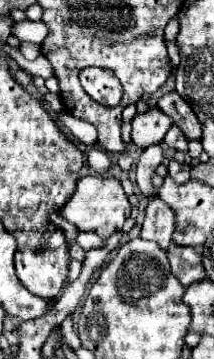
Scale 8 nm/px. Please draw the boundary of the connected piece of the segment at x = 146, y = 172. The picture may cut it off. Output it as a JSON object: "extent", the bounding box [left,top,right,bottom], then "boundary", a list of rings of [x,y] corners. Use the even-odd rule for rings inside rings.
{"extent":[135,144,163,196],"boundary":[[[153,144],[153,146],[145,148],[139,156],[139,162],[137,162],[137,168],[135,168],[137,186],[147,196],[151,196],[155,192],[155,188],[151,184],[151,176],[155,174],[155,168],[161,164],[161,160],[163,160],[163,150],[161,150],[159,144]]]}

